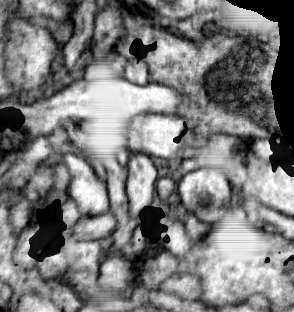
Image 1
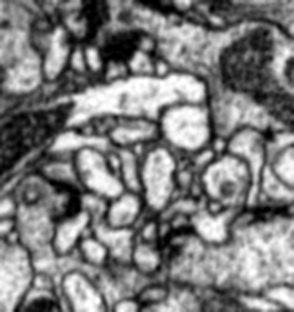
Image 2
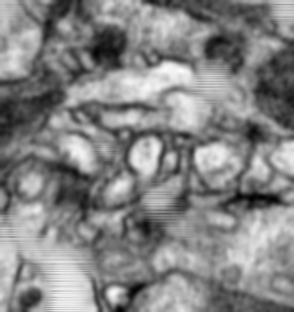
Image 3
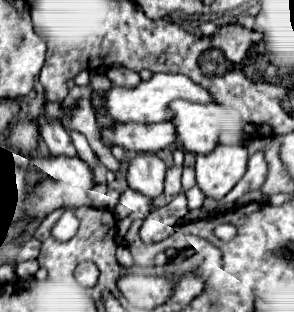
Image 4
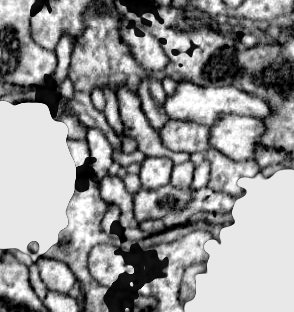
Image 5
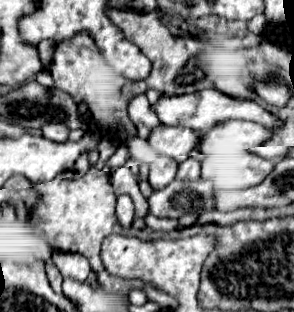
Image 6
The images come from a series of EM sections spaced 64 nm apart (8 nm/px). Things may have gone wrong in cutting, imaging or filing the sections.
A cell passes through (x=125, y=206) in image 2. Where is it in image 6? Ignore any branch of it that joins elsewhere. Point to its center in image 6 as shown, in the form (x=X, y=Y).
(x=184, y=197)

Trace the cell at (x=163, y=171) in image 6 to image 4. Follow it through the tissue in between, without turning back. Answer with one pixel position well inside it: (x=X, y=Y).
(x=145, y=177)

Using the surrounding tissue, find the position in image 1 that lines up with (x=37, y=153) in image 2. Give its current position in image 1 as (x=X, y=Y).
(x=18, y=156)

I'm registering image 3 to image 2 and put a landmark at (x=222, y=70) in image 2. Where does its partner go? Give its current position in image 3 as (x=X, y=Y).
(x=208, y=59)

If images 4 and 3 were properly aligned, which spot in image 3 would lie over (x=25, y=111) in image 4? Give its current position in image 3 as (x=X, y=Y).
(x=26, y=93)

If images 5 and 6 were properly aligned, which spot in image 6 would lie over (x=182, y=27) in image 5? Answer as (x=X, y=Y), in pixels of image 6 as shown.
(x=162, y=31)

